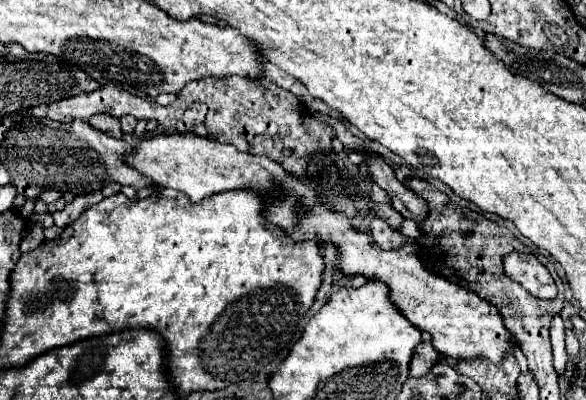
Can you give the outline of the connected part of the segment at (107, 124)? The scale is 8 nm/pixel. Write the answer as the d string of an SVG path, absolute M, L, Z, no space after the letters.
M100 113L100 115L96 115L96 117L90 117L90 121L88 121L88 123L90 123L94 129L98 129L98 131L104 131L104 133L114 135L116 139L120 139L120 137L122 137L120 121L118 121L116 117L108 117L108 115Z

